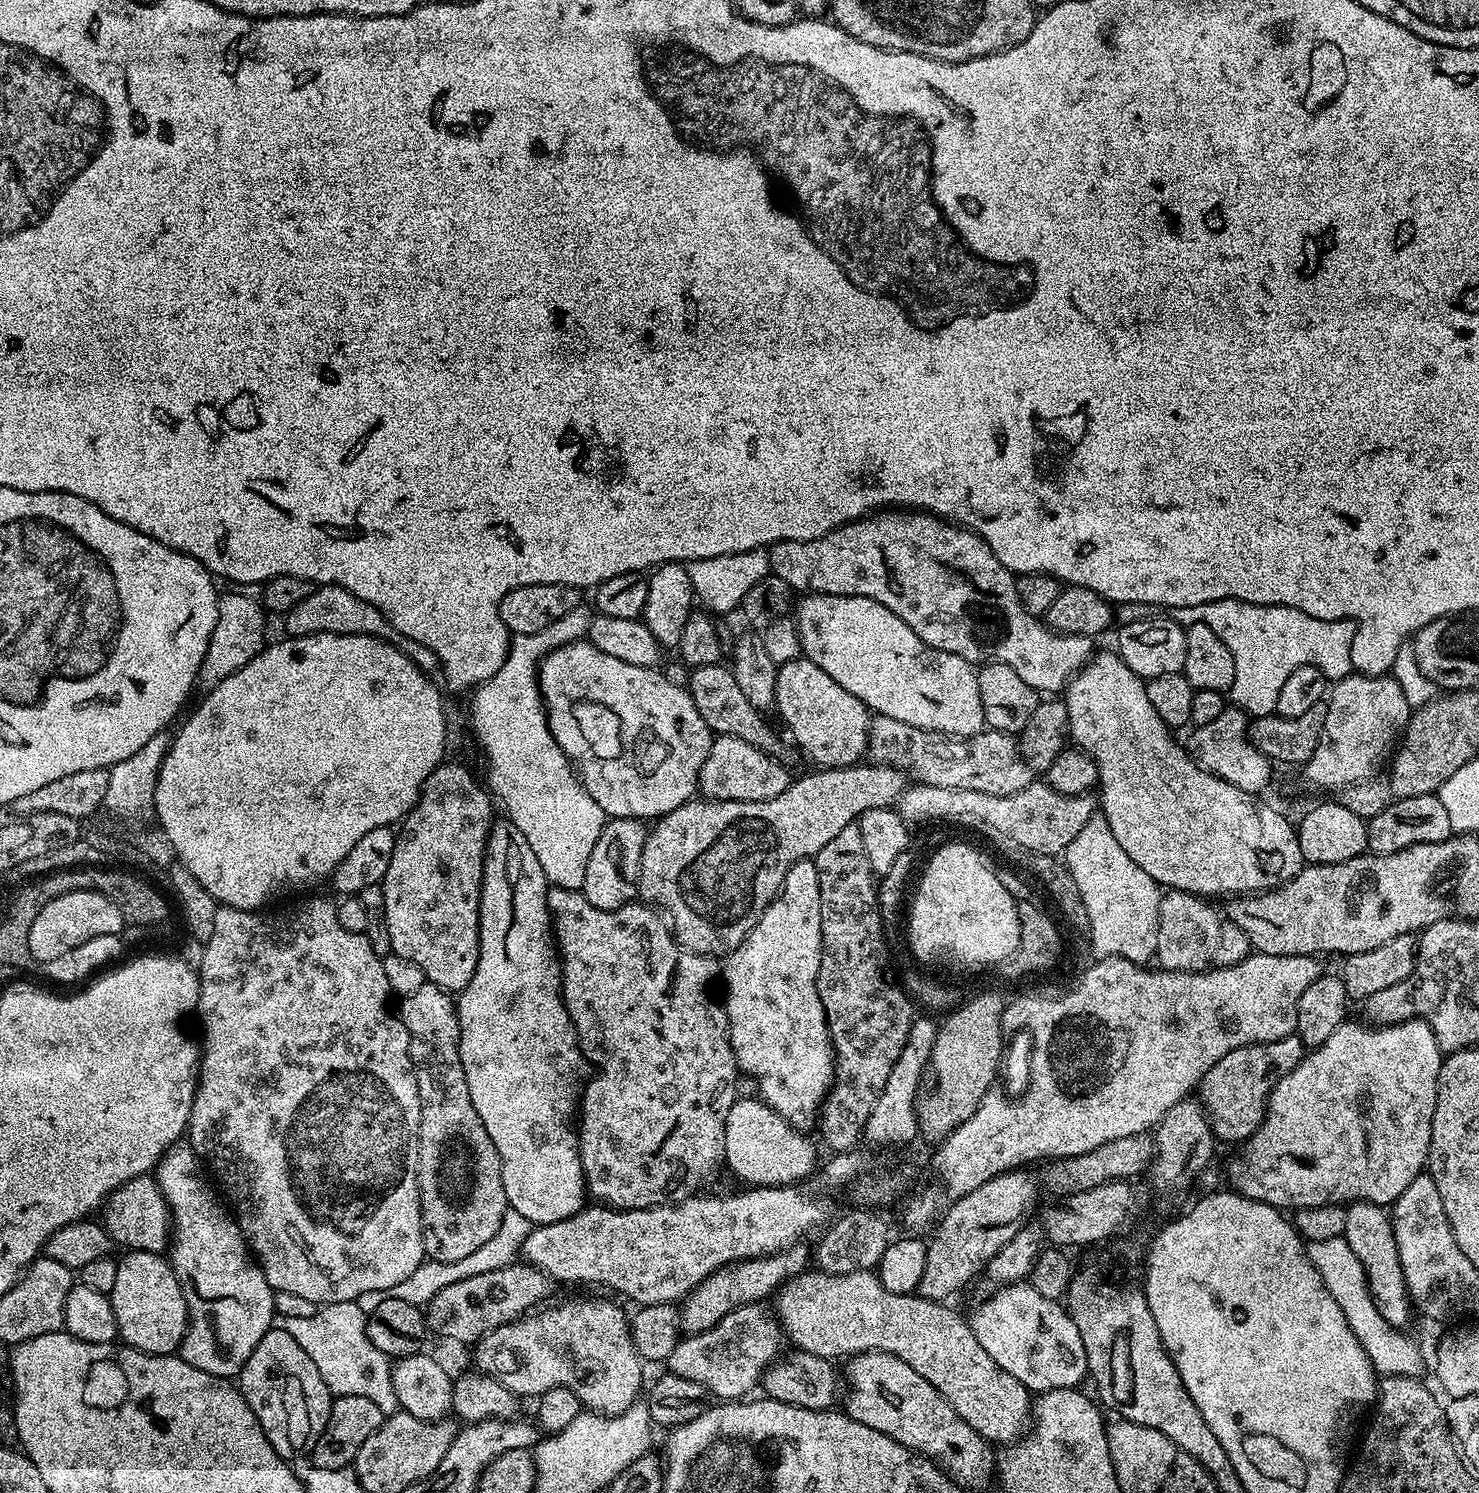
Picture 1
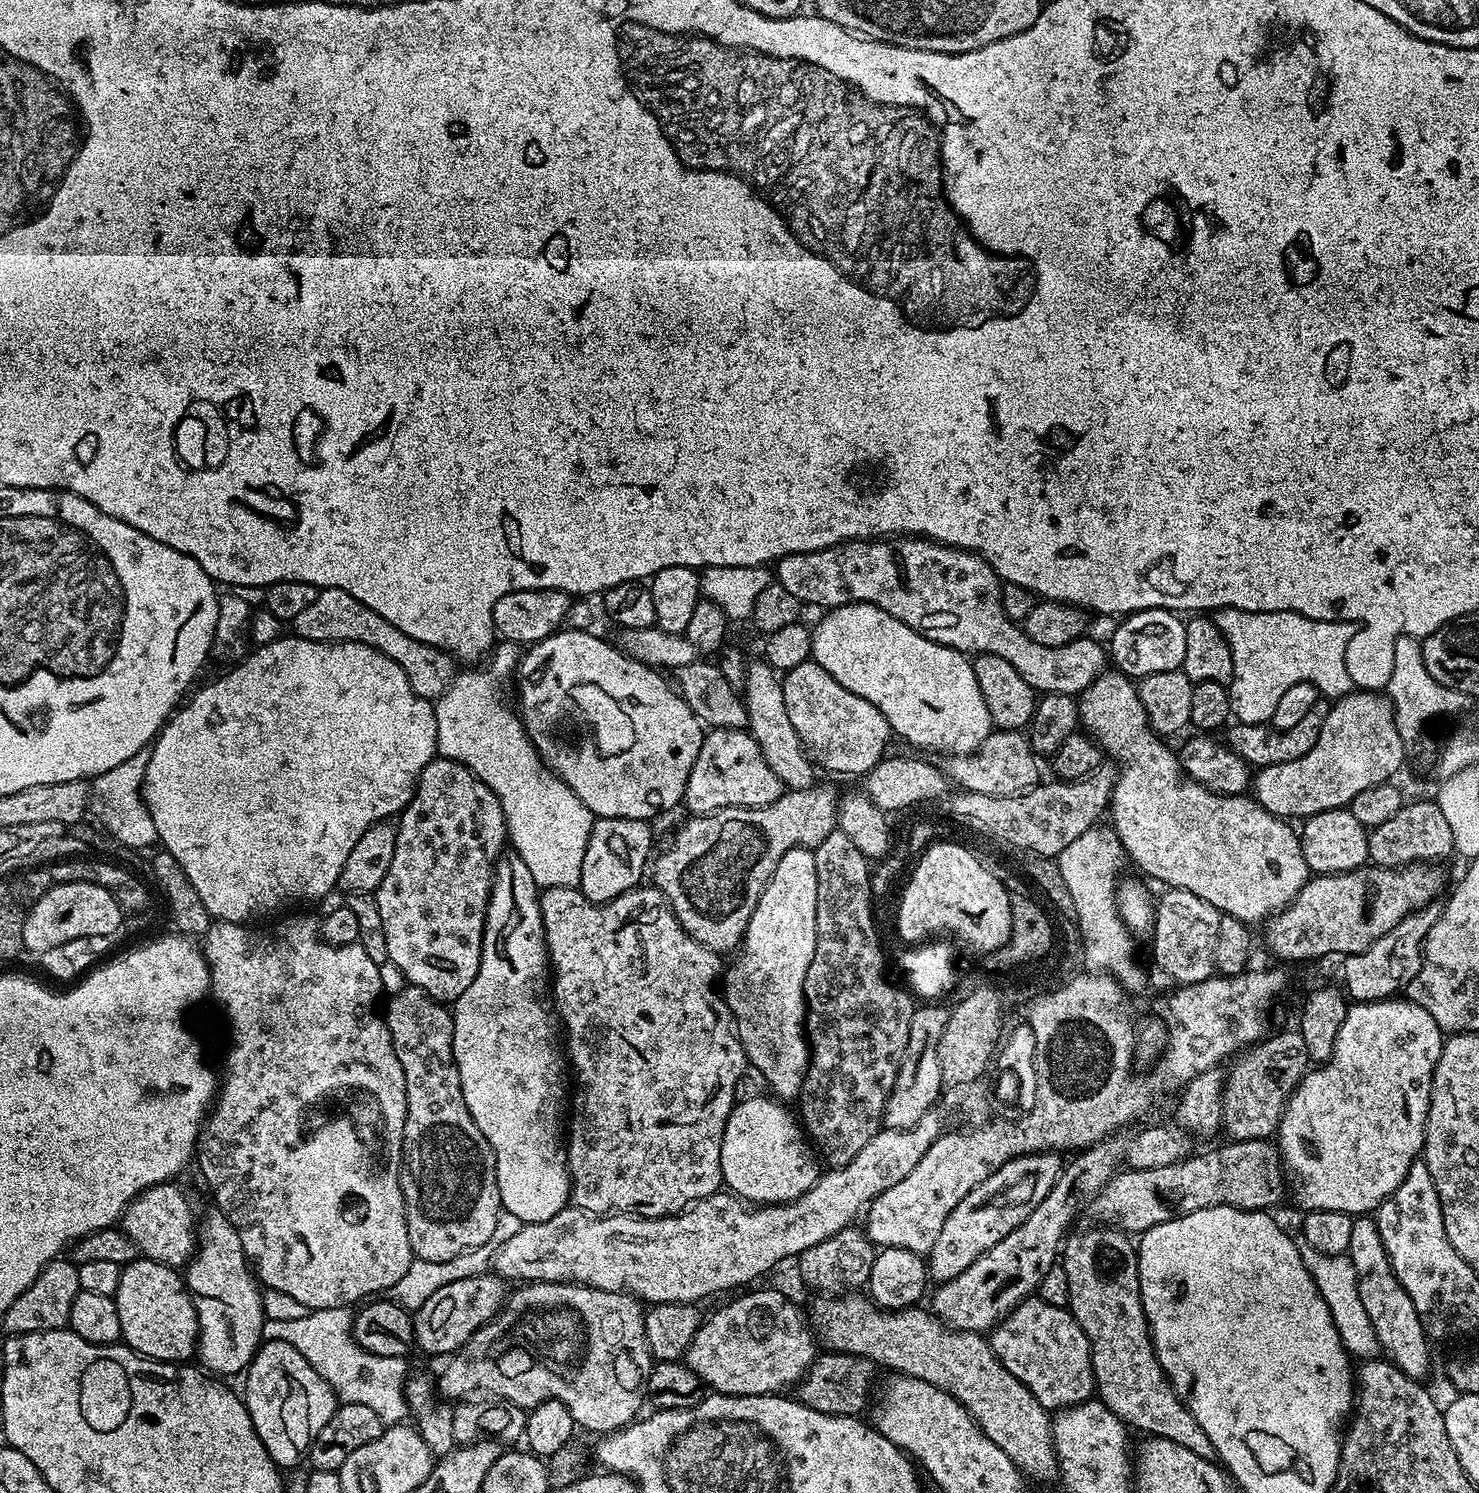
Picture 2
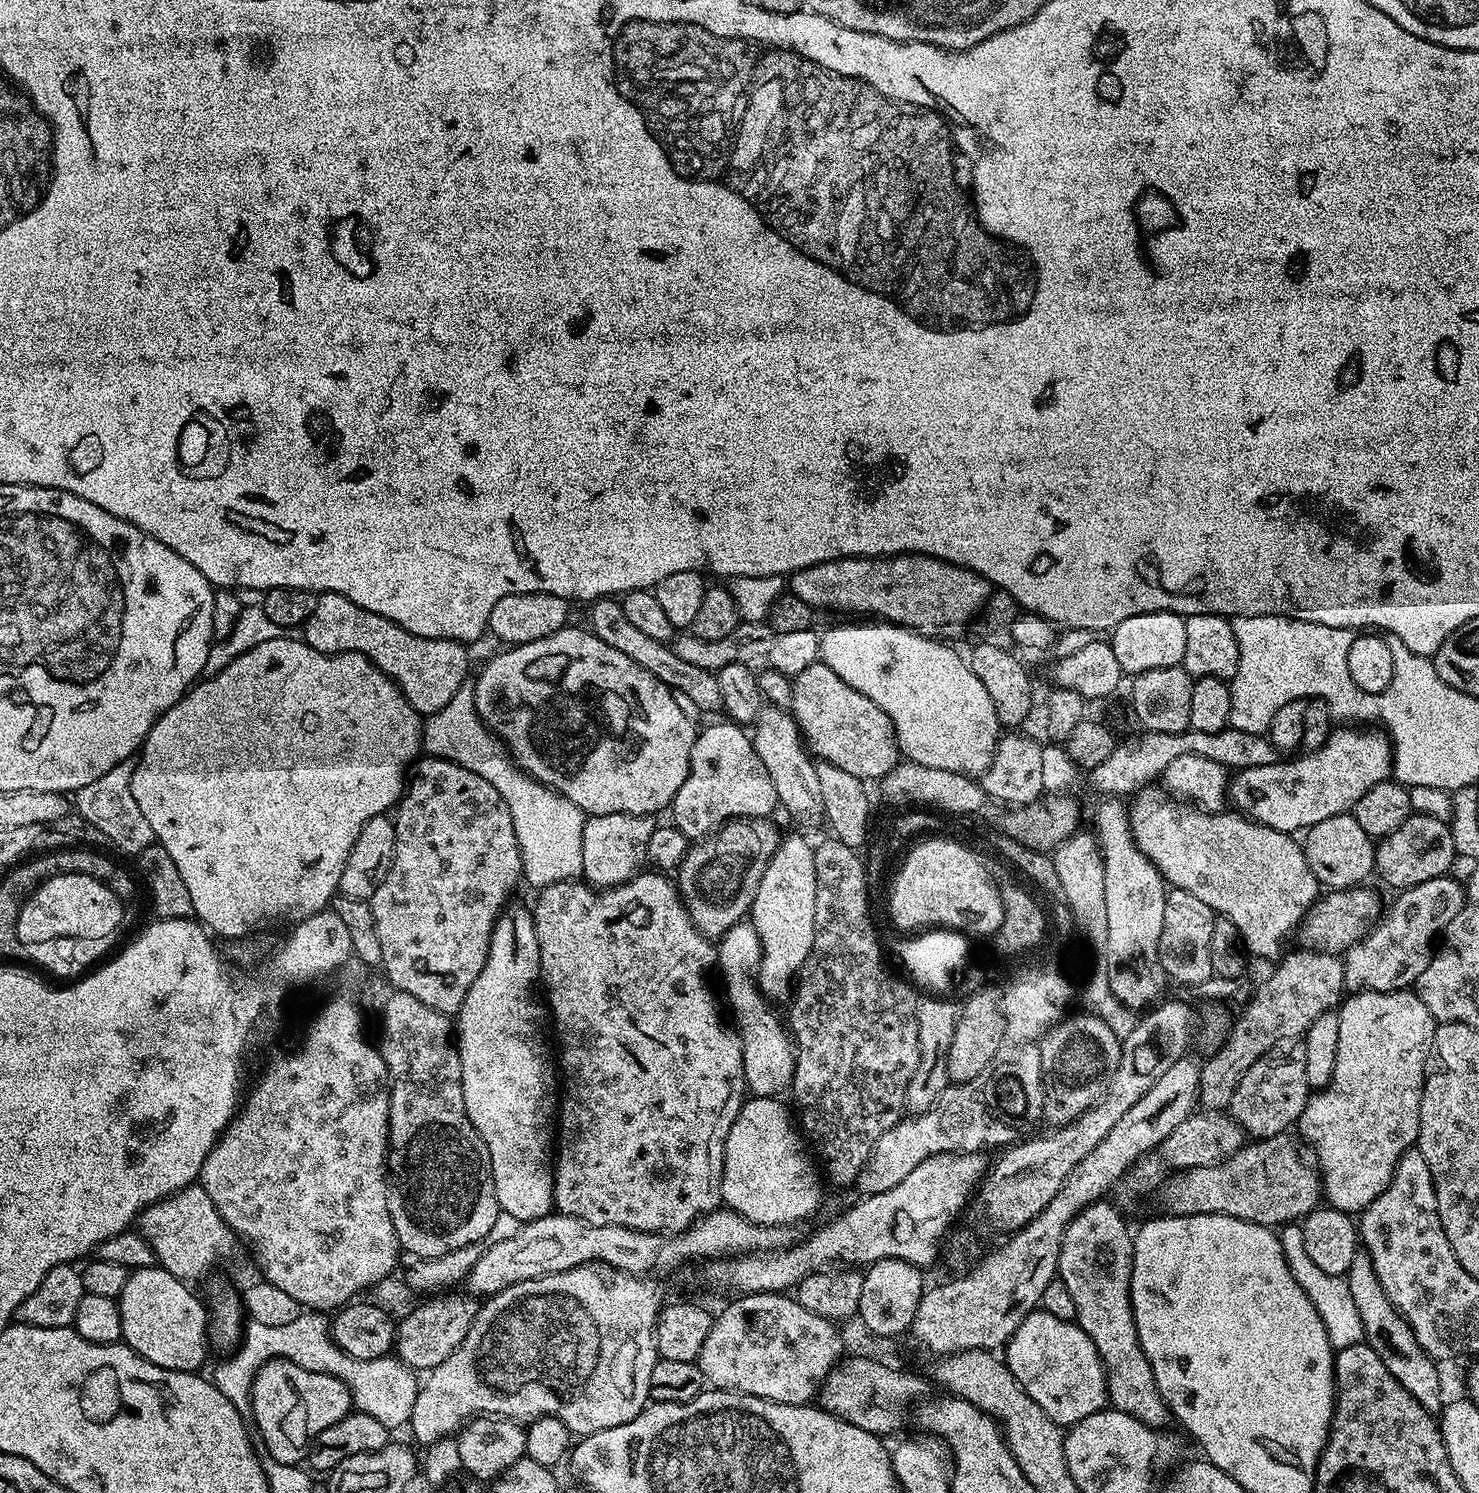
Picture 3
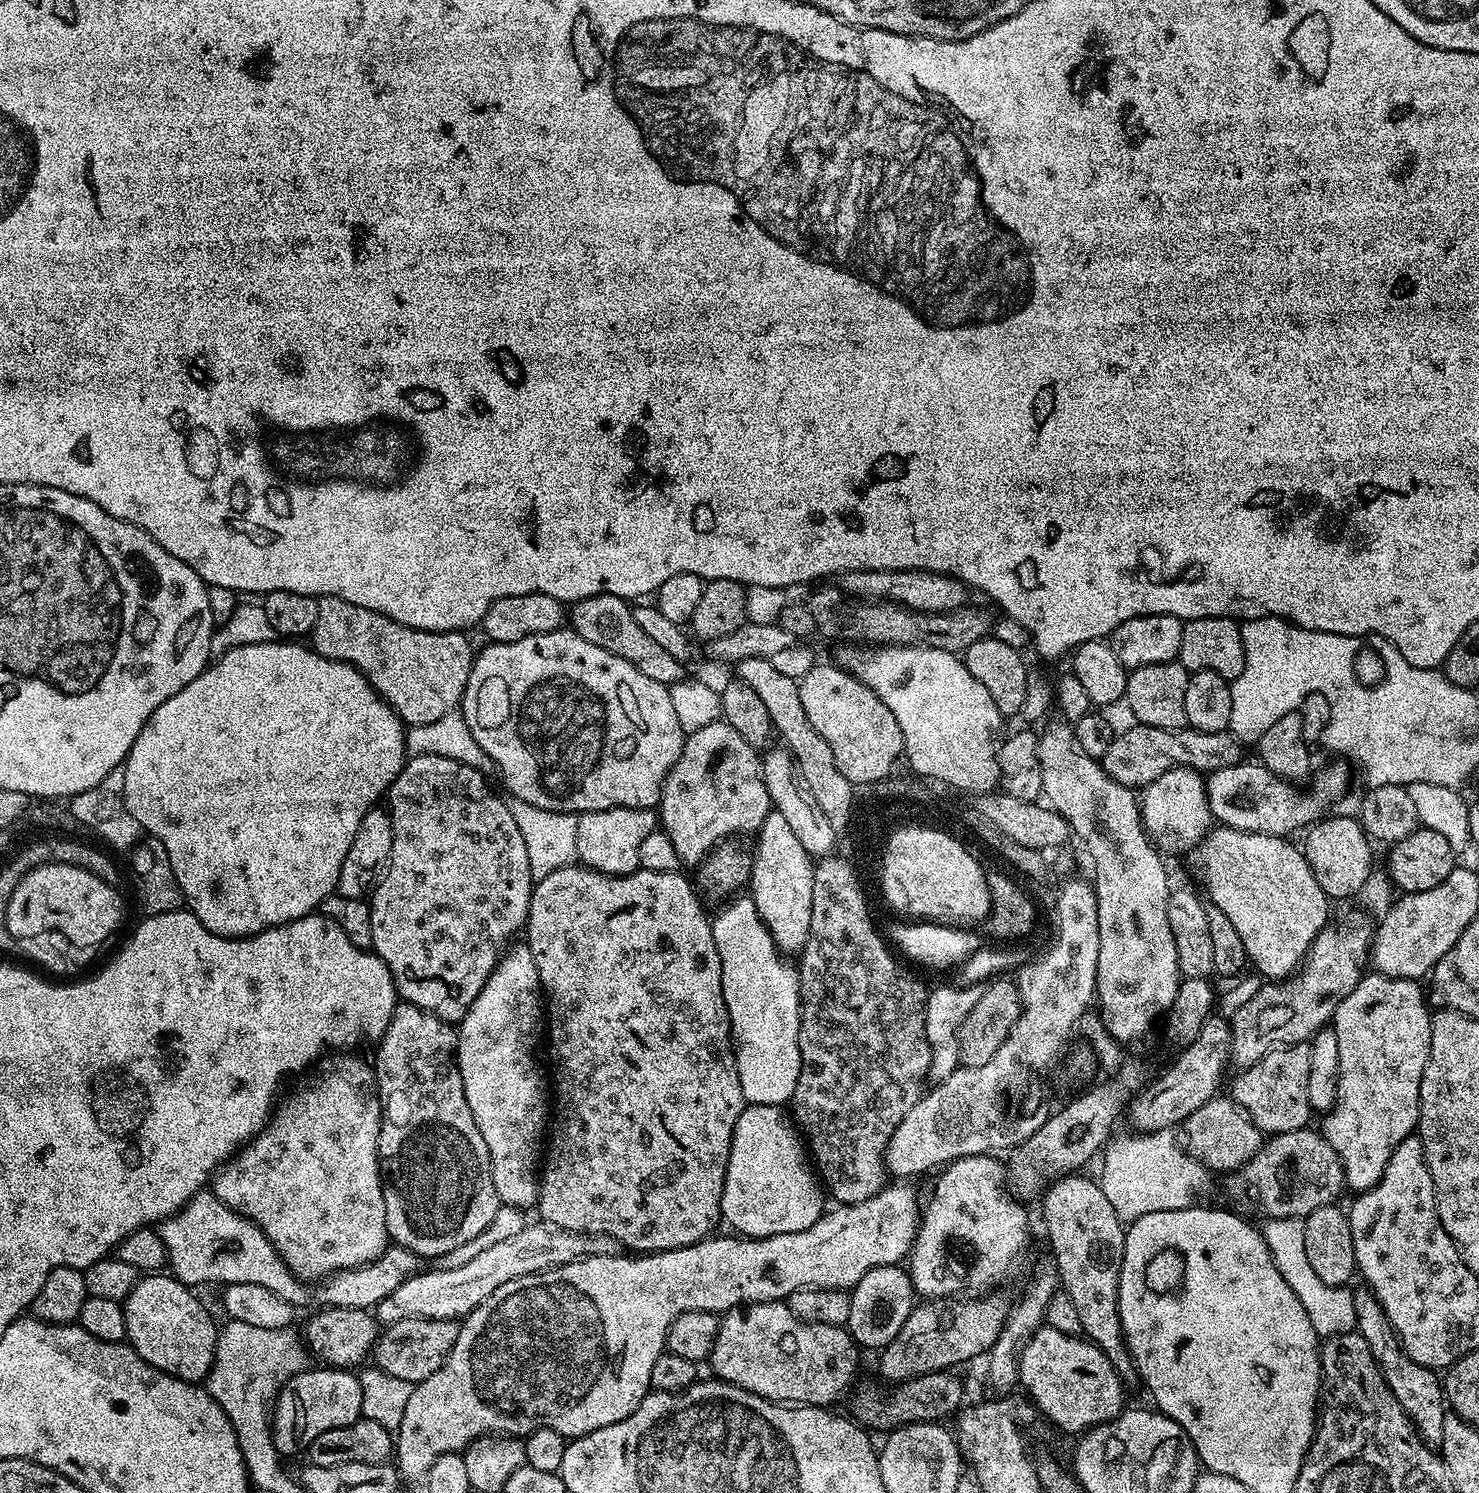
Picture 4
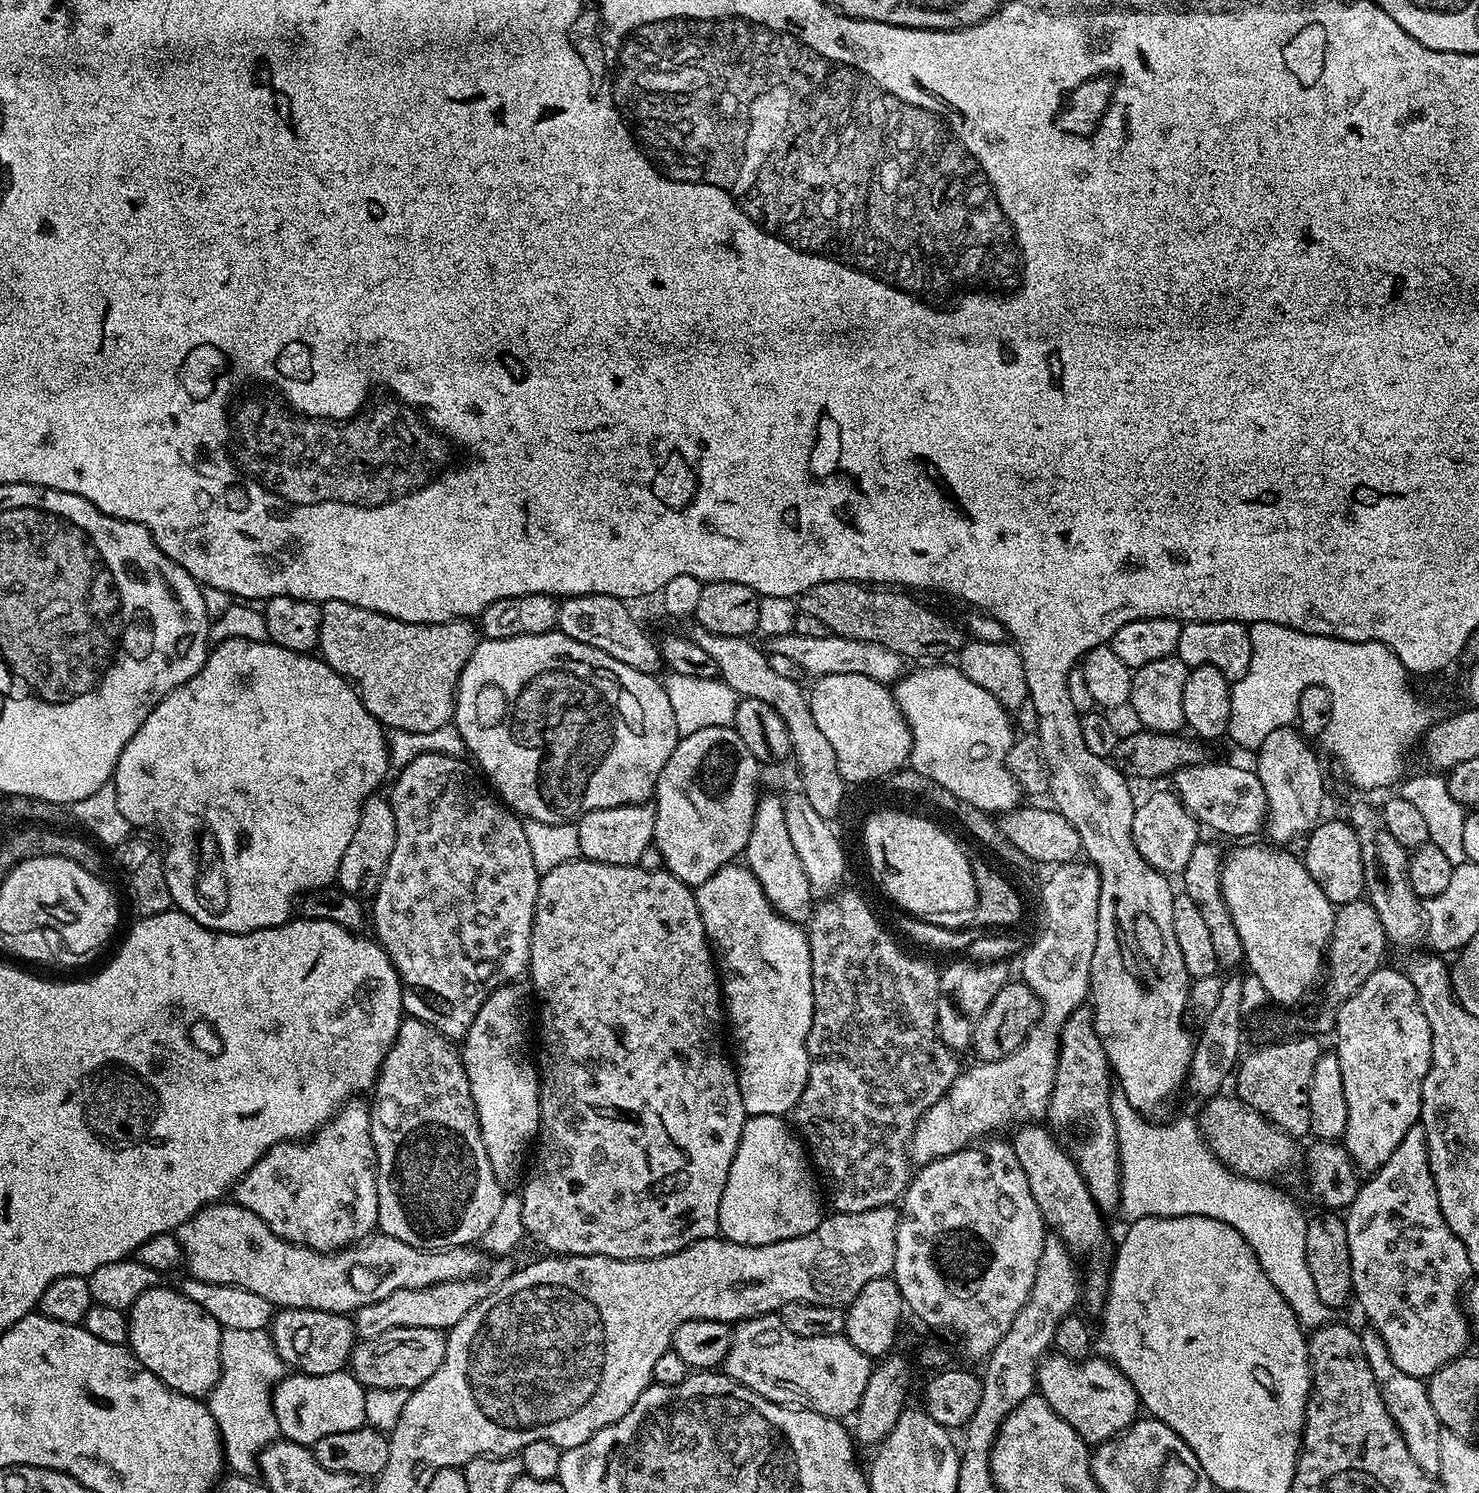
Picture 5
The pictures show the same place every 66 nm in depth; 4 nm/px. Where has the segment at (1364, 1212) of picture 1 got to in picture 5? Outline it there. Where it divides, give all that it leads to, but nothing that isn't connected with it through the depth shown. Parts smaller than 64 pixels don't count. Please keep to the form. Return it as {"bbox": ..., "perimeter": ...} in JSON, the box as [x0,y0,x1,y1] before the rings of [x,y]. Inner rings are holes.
{"bbox":[1360,1330,1442,1474],"perimeter":[[[1368,1330],[1368,1333],[1365,1331],[1361,1335],[1360,1341],[1366,1350],[1370,1370],[1374,1370],[1374,1378],[1384,1396],[1386,1410],[1390,1414],[1390,1418],[1394,1418],[1394,1422],[1406,1442],[1406,1448],[1410,1450],[1410,1456],[1414,1458],[1414,1462],[1418,1462],[1418,1466],[1422,1466],[1422,1470],[1433,1474],[1439,1473],[1438,1442],[1442,1425],[1438,1414],[1434,1412],[1434,1406],[1430,1404],[1427,1383],[1421,1377],[1406,1374],[1406,1370],[1400,1370],[1398,1366],[1394,1366],[1382,1338],[1376,1331]]]}

